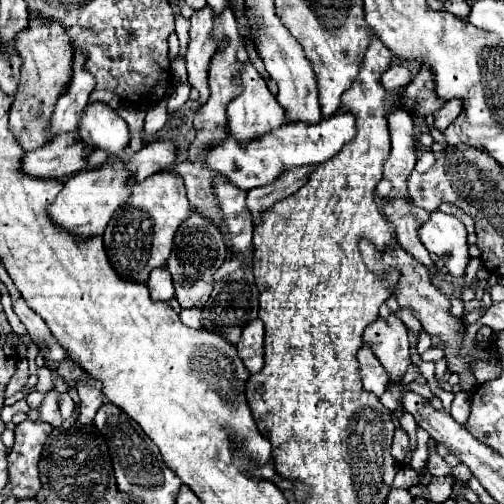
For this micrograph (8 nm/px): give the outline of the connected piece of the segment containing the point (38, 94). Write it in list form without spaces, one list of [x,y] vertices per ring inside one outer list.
[[[37,14],[29,16],[29,26],[17,34],[17,50],[21,50],[21,94],[17,94],[11,112],[9,112],[9,130],[17,136],[23,150],[37,150],[37,146],[45,146],[51,138],[45,138],[45,126],[49,126],[49,114],[53,114],[53,106],[61,94],[65,94],[65,86],[69,86],[69,78],[73,74],[73,50],[69,46],[69,36],[61,22],[49,22],[47,18],[37,18]]]

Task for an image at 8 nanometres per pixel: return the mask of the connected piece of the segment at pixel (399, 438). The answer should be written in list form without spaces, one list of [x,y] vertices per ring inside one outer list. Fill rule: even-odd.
[[[403,428],[395,430],[395,440],[393,440],[393,458],[401,464],[405,464],[405,452],[409,448],[409,436]]]

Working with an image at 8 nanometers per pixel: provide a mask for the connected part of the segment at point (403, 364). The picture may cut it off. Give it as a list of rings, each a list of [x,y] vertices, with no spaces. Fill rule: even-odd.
[[[397,316],[377,318],[365,330],[365,344],[371,346],[379,362],[391,376],[391,382],[399,382],[411,364],[407,328]]]

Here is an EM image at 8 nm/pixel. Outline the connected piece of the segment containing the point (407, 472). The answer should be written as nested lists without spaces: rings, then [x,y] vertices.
[[[401,468],[393,480],[393,488],[409,488],[419,482],[419,472],[411,468]]]

